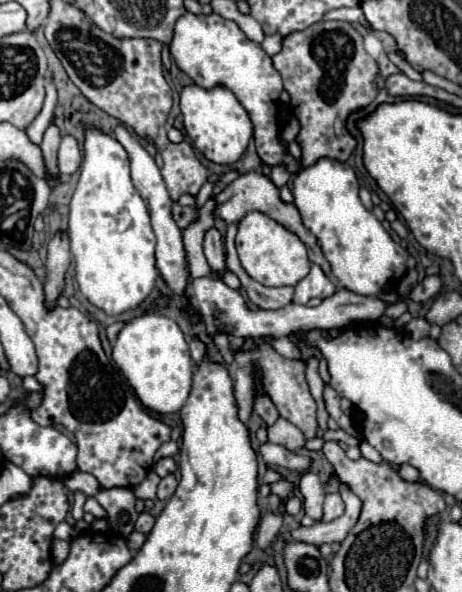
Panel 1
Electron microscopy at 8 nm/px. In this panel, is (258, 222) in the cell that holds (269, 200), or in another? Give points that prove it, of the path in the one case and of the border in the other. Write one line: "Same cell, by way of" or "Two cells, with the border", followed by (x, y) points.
Two cells, with the border (238, 224), (251, 211), (265, 213), (265, 215), (268, 215), (277, 223), (283, 225), (285, 229), (299, 237), (307, 248), (308, 258), (312, 264)

